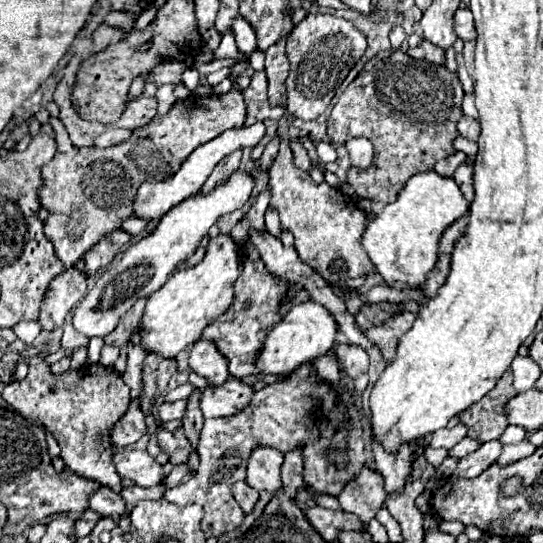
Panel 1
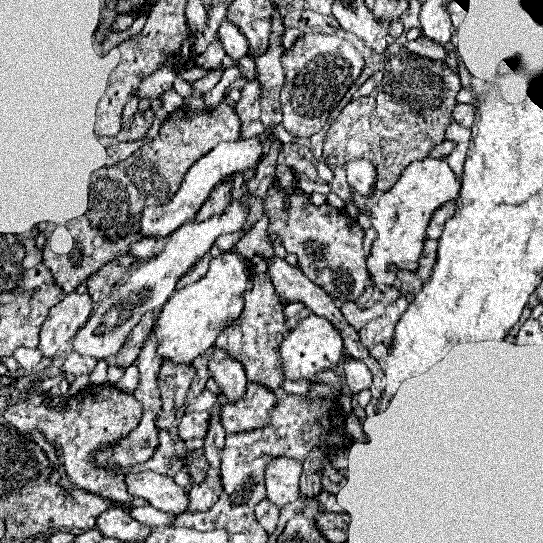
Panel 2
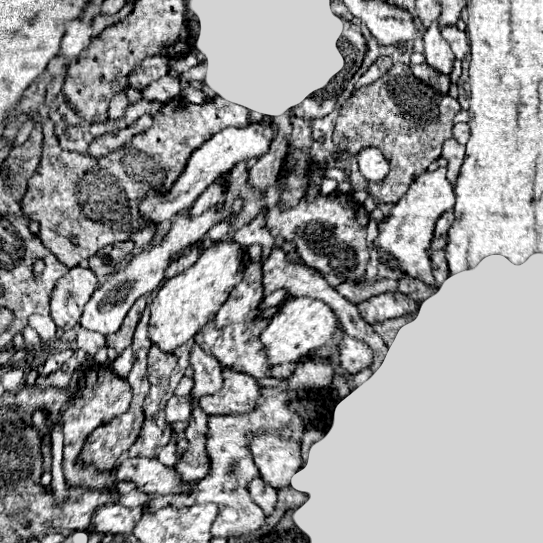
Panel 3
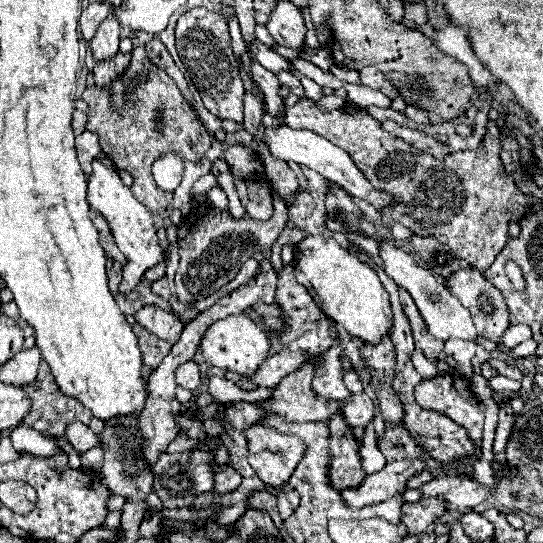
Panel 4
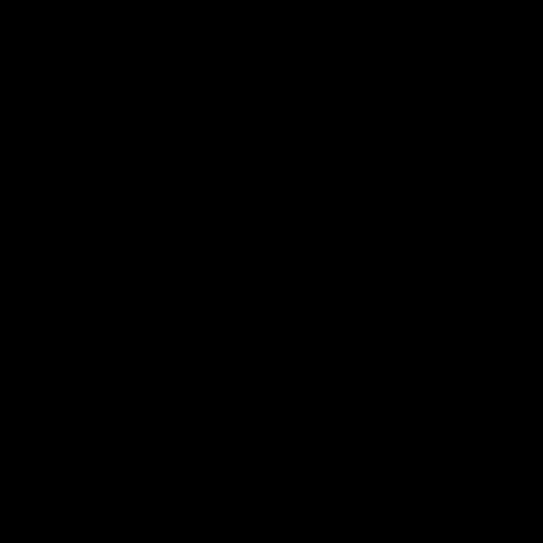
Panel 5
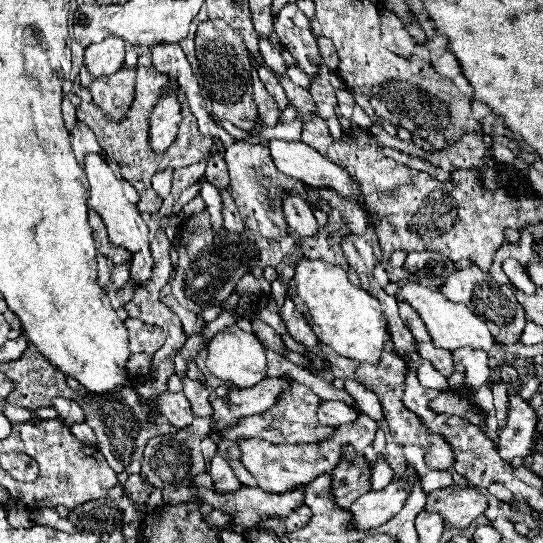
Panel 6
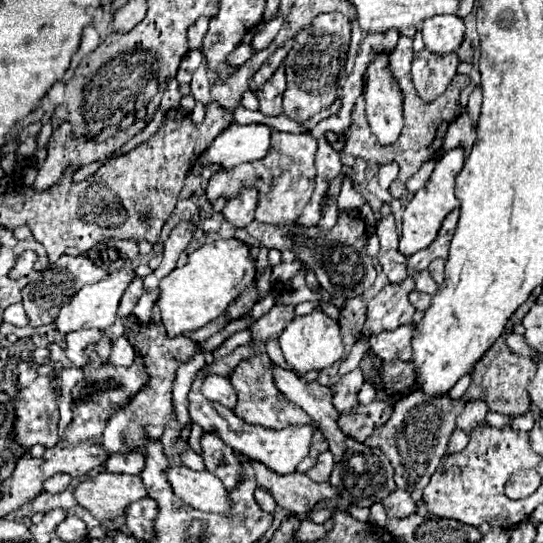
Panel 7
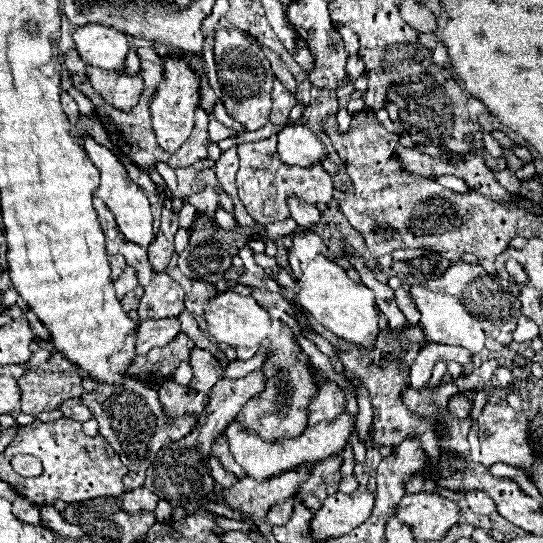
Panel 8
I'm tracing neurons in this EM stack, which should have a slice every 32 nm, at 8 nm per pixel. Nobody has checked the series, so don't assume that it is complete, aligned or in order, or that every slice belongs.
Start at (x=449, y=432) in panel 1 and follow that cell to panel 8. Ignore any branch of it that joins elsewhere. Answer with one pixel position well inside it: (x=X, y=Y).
(x=70, y=409)

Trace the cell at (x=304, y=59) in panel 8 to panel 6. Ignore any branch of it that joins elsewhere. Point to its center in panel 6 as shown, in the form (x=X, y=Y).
(x=296, y=76)

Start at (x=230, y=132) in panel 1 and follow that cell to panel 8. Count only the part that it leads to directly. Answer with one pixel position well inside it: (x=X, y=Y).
(x=296, y=146)

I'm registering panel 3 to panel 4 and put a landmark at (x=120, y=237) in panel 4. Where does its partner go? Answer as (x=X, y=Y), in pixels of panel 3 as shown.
(x=425, y=232)

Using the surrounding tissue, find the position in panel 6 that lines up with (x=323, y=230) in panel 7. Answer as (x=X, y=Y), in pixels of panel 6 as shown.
(x=222, y=239)

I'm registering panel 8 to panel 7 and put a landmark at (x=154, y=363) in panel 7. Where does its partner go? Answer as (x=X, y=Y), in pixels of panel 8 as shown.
(x=389, y=380)

